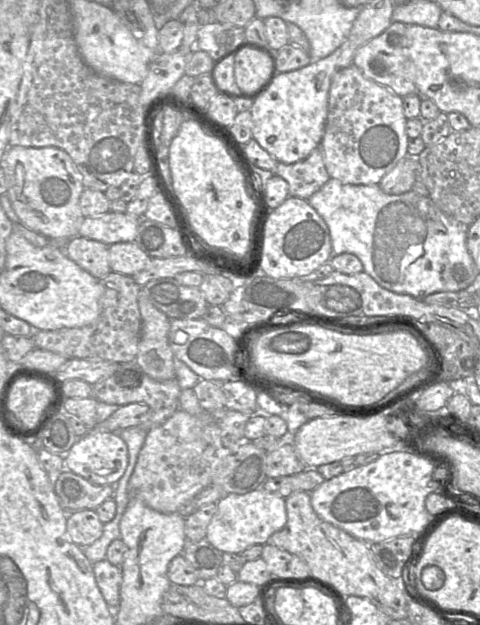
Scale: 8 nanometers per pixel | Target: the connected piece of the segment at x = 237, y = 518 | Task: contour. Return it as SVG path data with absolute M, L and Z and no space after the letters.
M262 487L244 494L225 494L216 503L216 512L206 530L205 539L222 553L239 554L253 545L265 545L269 537L281 530L287 521L285 498Z

